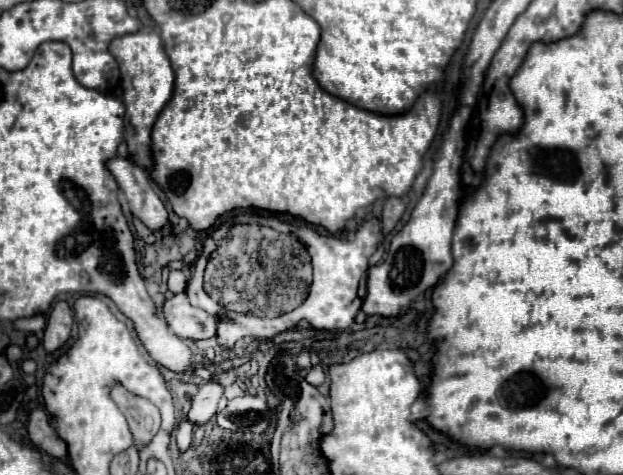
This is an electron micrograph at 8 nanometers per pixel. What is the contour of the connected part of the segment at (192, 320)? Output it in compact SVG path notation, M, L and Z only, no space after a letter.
M186 293L166 299L162 313L172 333L182 339L210 339L216 335L216 319L206 311L192 307L186 299Z

